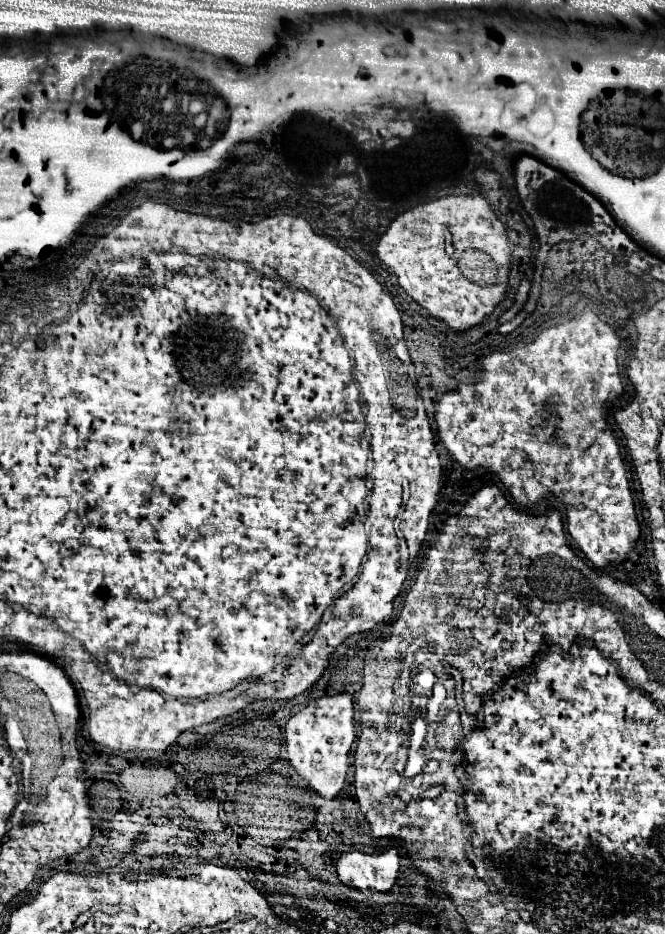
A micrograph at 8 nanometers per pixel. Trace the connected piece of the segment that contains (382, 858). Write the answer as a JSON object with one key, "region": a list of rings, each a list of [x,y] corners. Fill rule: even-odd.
{"region":[[[397,849],[381,855],[365,855],[361,851],[343,853],[337,863],[339,881],[359,891],[387,893],[393,889],[399,869]]]}

